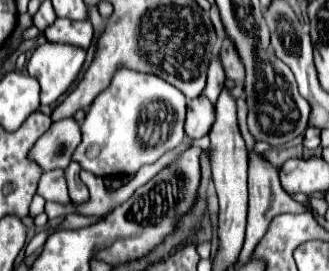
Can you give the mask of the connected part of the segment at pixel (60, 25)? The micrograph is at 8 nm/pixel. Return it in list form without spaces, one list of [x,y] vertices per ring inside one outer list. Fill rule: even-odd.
[[[56,19],[46,31],[44,37],[50,43],[66,43],[80,49],[88,49],[92,41],[92,23],[90,21],[68,21]]]

